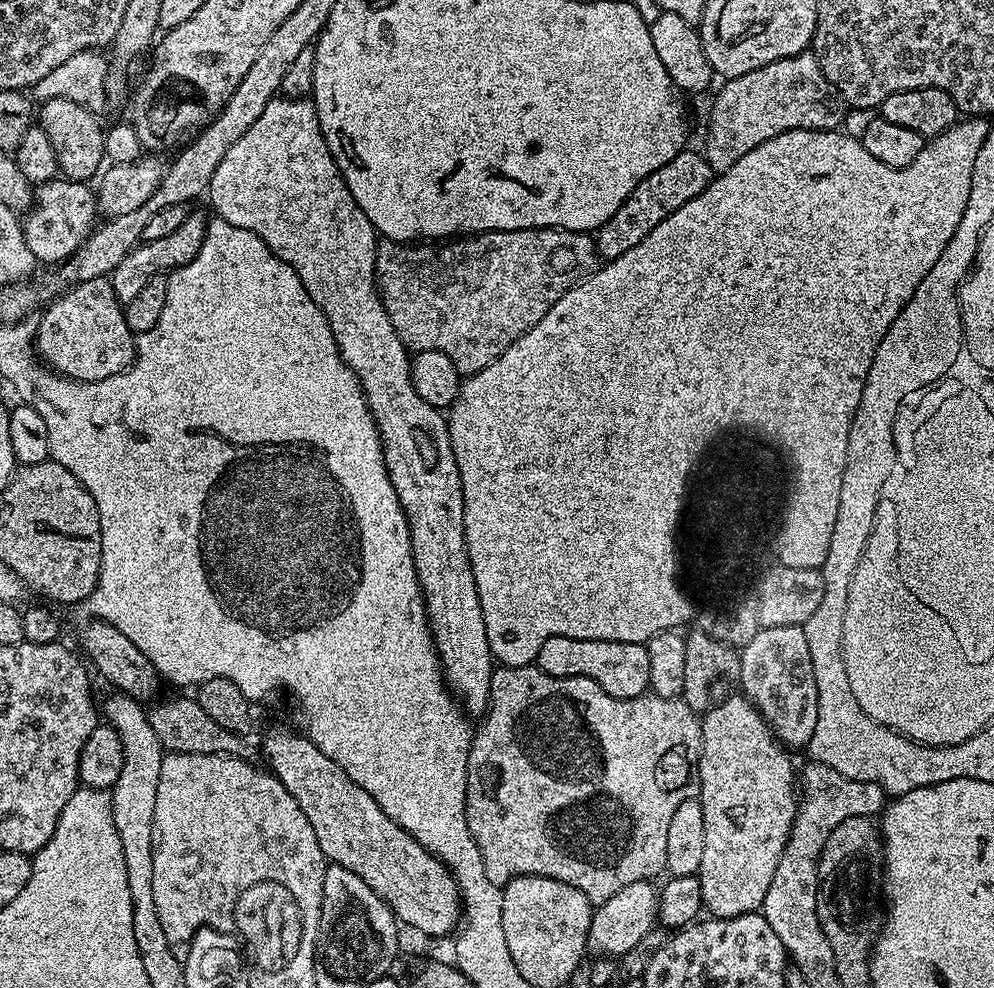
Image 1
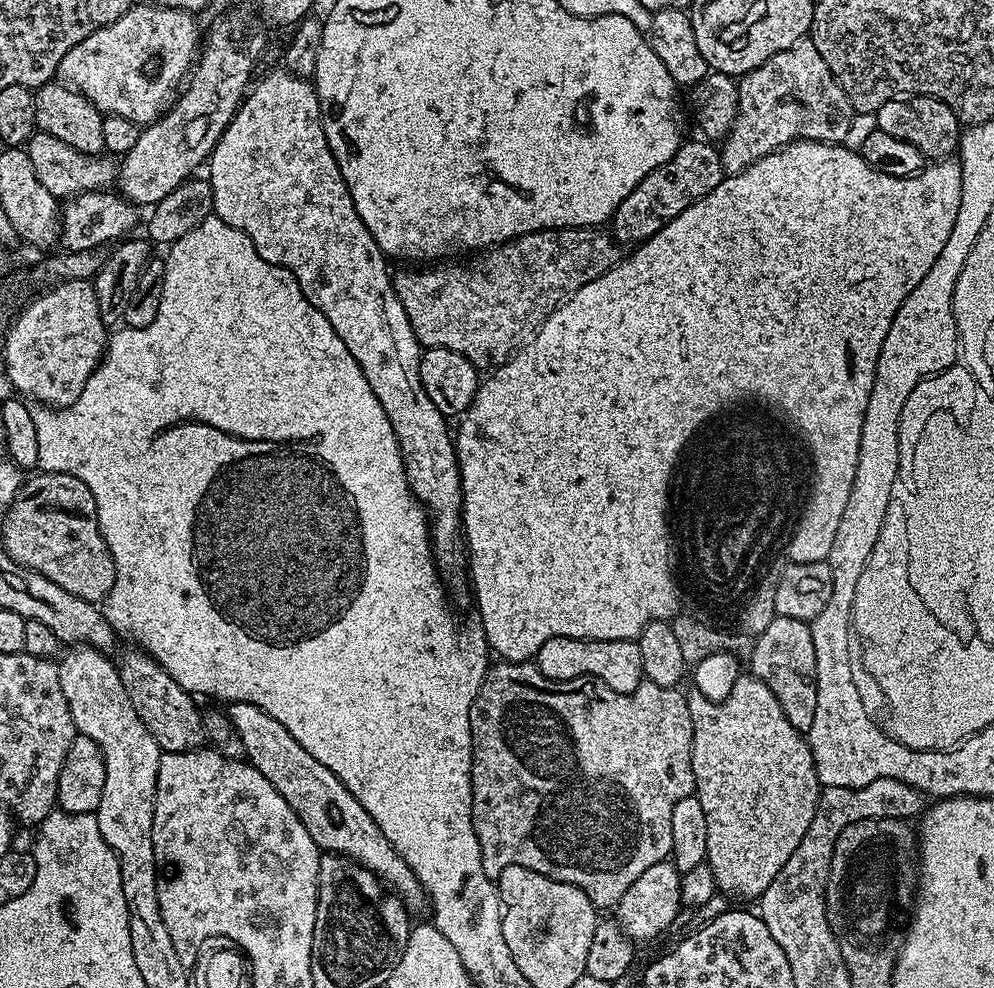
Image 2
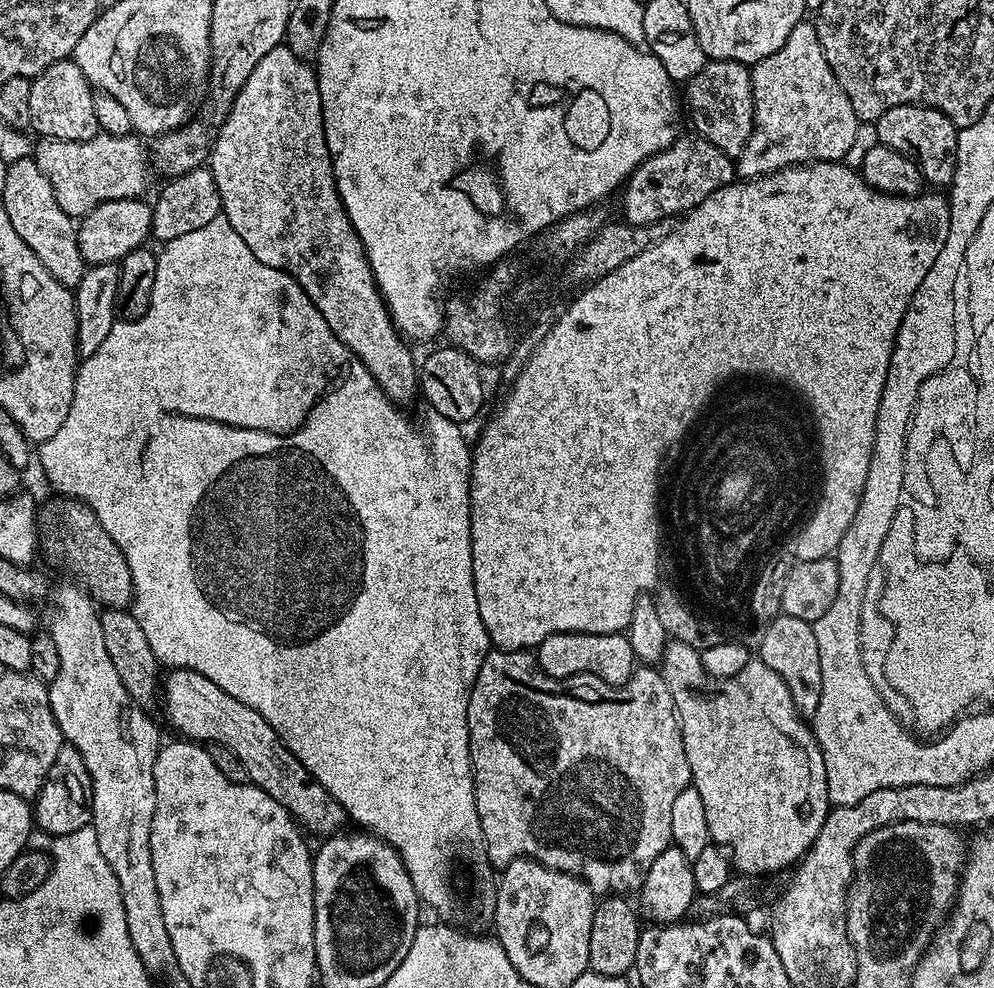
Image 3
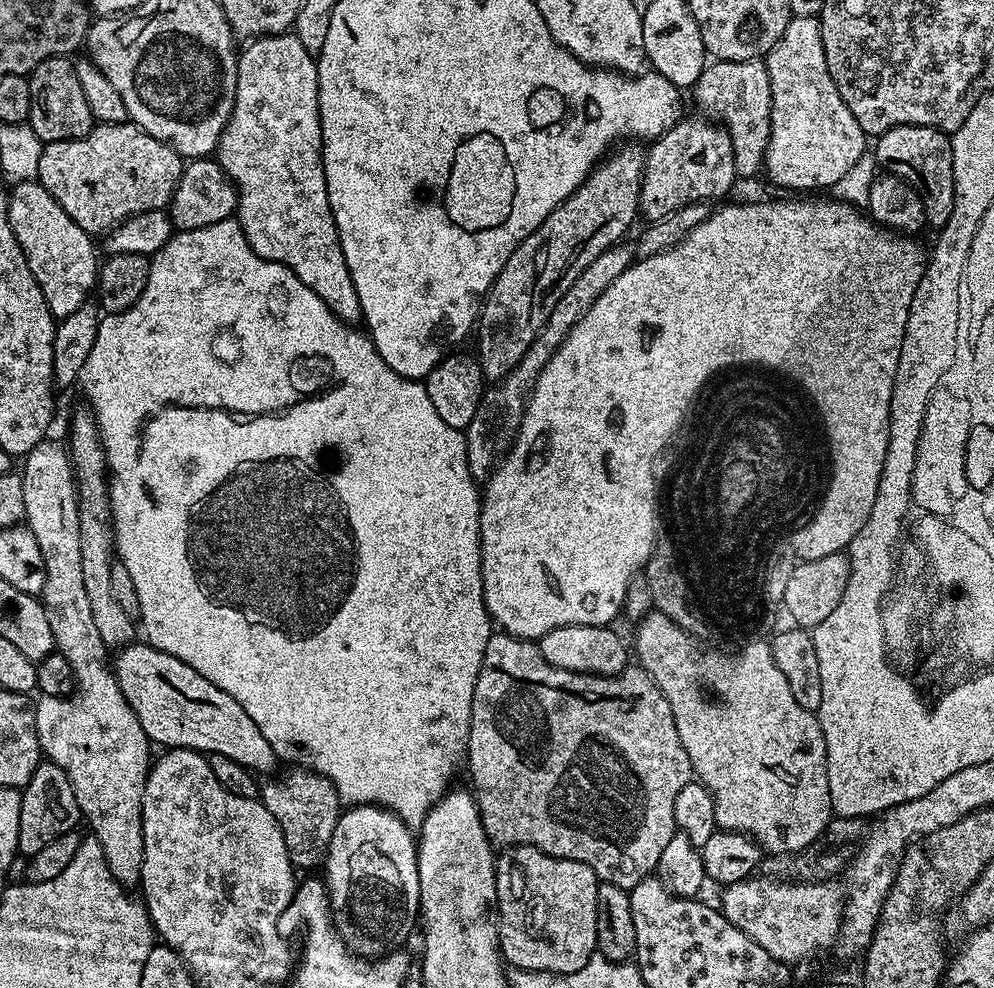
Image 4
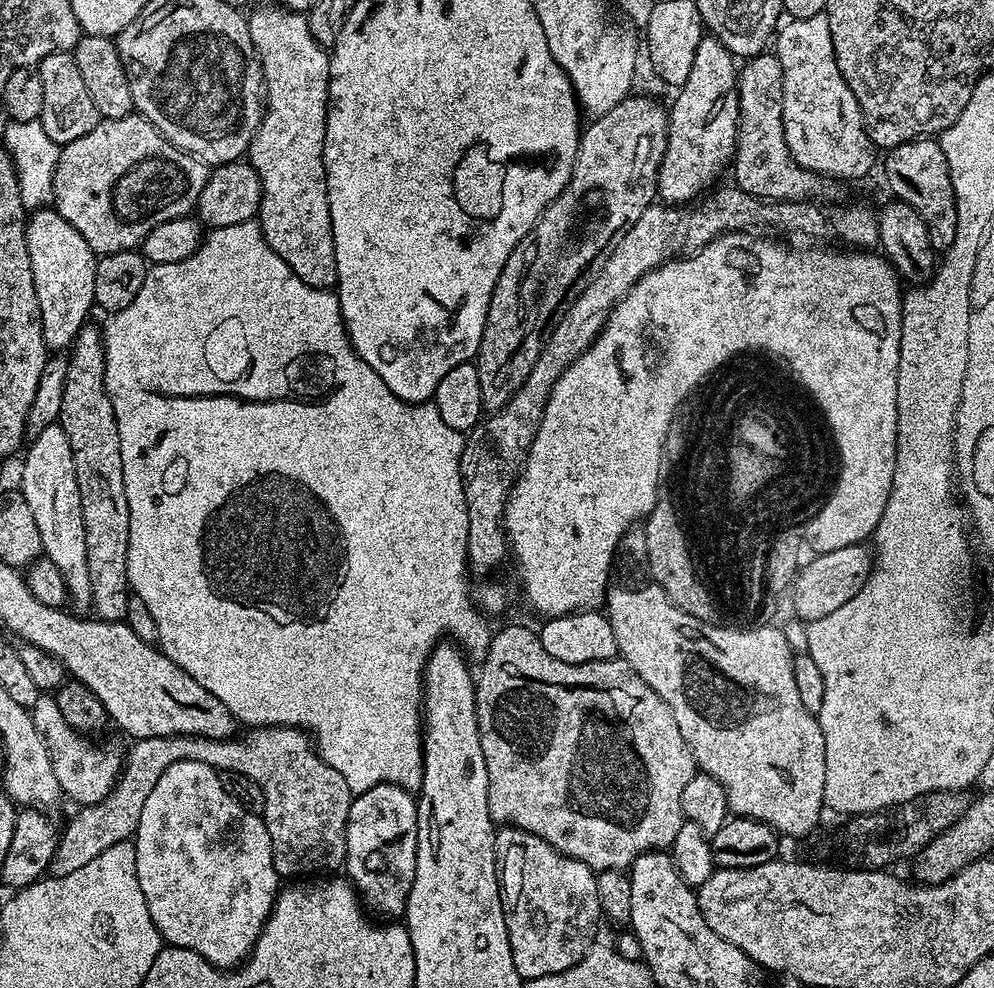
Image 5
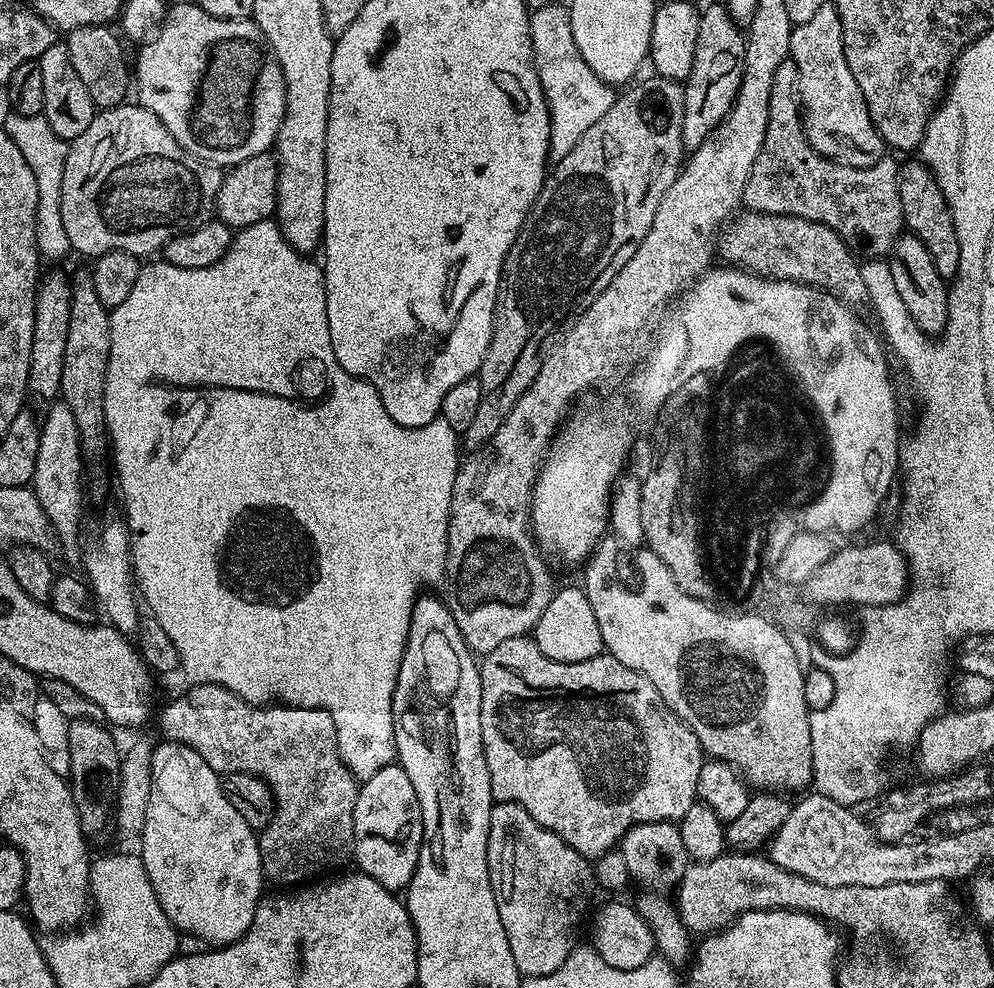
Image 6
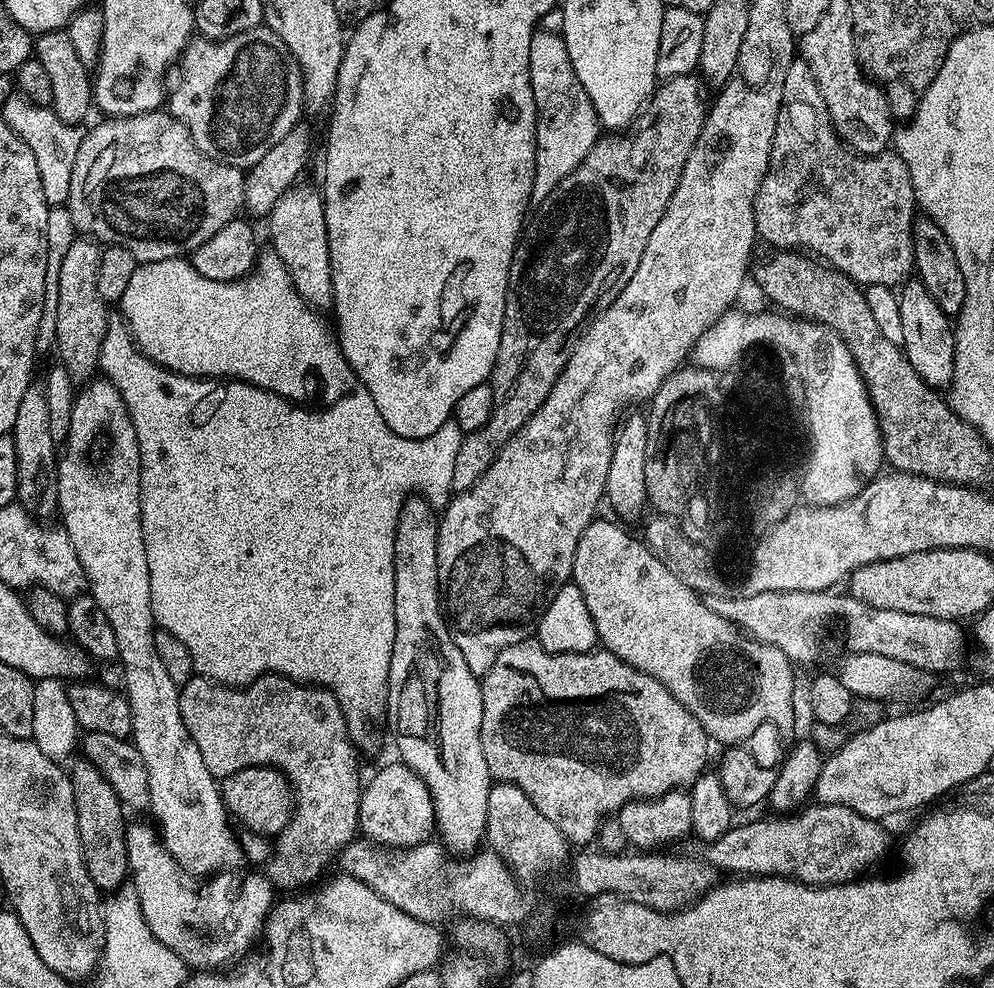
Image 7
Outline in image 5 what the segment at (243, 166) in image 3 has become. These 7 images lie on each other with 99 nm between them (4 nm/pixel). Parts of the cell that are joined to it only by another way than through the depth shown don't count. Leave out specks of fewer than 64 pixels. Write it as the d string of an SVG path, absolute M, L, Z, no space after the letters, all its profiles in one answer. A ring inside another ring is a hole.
M283 7L260 8L248 16L248 39L256 47L260 59L260 72L264 75L264 92L268 95L268 109L256 128L256 136L249 139L247 163L260 175L262 198L258 213L258 226L270 250L298 274L302 284L325 290L335 289L336 263L334 238L328 205L326 166L324 165L324 135L328 113L328 61L329 53L321 48L308 29L307 15Z

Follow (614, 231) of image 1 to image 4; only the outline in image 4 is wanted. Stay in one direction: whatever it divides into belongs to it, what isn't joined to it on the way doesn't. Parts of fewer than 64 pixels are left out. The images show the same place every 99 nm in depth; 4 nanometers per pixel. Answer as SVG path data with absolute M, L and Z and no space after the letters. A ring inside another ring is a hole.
M681 119L680 123L674 125L666 134L656 137L654 143L649 147L653 147L652 149L647 149L644 157L644 177L640 183L639 211L639 215L643 219L645 216L645 221L664 220L666 214L674 214L674 210L687 204L716 200L731 190L732 183L737 183L738 177L734 170L734 146L730 146L728 133L707 119L699 119Z

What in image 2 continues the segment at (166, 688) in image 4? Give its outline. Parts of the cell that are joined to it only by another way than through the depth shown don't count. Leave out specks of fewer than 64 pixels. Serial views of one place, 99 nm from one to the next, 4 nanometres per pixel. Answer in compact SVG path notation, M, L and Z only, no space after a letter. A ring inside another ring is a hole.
M232 704L226 714L232 719L232 725L238 730L238 738L242 738L247 763L253 764L267 780L274 782L274 790L278 790L278 794L282 794L282 798L286 798L286 802L290 802L290 810L294 810L294 814L298 814L298 818L302 818L302 826L306 826L306 830L310 830L310 838L314 838L321 853L347 856L355 864L361 864L366 870L370 870L375 876L380 877L404 901L404 905L408 909L416 910L416 908L425 907L424 887L418 882L412 867L400 857L398 850L394 850L394 846L390 846L386 834L382 834L382 830L378 830L378 822L374 822L374 818L370 818L370 814L366 814L366 810L362 810L362 802L358 802L358 798L354 798L354 794L350 794L350 790L346 790L346 786L342 786L342 782L333 772L326 770L326 766L322 766L322 762L318 762L318 758L313 758L308 751L302 750L302 746L298 746L298 738L293 738L290 730L286 730L286 726L282 726L282 722L274 722L274 718L270 718L270 714L266 714L266 710L253 704Z

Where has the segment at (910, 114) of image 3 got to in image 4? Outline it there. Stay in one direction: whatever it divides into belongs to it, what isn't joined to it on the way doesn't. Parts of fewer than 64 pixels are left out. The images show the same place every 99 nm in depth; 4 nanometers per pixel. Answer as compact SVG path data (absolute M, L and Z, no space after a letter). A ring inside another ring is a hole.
M899 124L875 137L876 160L883 171L901 176L920 195L925 217L930 218L933 229L946 226L954 206L954 158L952 138L947 132L931 124Z

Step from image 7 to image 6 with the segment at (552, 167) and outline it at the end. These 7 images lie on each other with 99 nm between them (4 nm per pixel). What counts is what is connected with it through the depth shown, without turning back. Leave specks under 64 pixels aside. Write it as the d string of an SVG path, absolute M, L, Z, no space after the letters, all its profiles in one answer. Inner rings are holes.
M544 4L530 16L530 34L532 35L532 53L536 64L536 73L544 91L550 114L550 146L548 155L553 161L566 158L578 138L610 110L616 101L617 93L613 85L607 84L582 58L574 42L567 7L560 4Z

